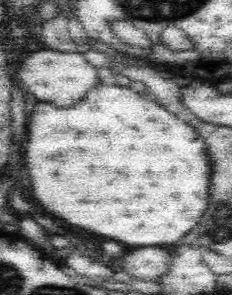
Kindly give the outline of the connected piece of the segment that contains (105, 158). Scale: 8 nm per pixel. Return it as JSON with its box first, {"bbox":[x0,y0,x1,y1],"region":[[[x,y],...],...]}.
{"bbox":[26,83,210,247],"region":[[[104,83],[100,87],[90,89],[78,105],[70,109],[60,109],[56,105],[39,102],[35,105],[34,111],[30,115],[28,123],[28,147],[26,147],[26,167],[30,175],[32,189],[36,203],[46,211],[52,213],[54,217],[68,221],[70,225],[76,225],[80,229],[100,233],[104,237],[110,237],[114,241],[126,243],[126,245],[136,245],[136,247],[152,247],[152,245],[174,245],[178,243],[190,229],[194,229],[200,223],[202,213],[208,207],[208,187],[210,187],[210,163],[208,163],[208,153],[204,149],[202,139],[196,137],[192,125],[186,125],[185,121],[176,117],[170,110],[162,107],[158,102],[154,103],[151,99],[146,99],[146,95],[140,95],[133,89],[126,86],[116,87],[116,83]]]}

